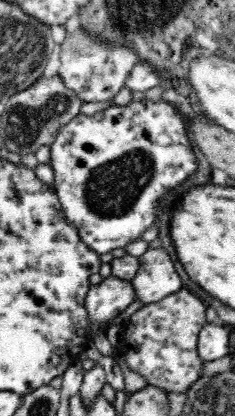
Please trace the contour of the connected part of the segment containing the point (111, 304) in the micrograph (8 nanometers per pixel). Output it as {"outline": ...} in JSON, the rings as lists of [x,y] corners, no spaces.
{"outline":[[[112,276],[102,278],[99,284],[90,285],[90,288],[88,288],[88,292],[84,296],[84,309],[86,309],[86,318],[91,329],[92,342],[105,355],[111,355],[114,350],[114,347],[107,342],[108,324],[112,324],[132,302],[134,302],[134,291],[132,291],[130,283],[121,278]]]}

